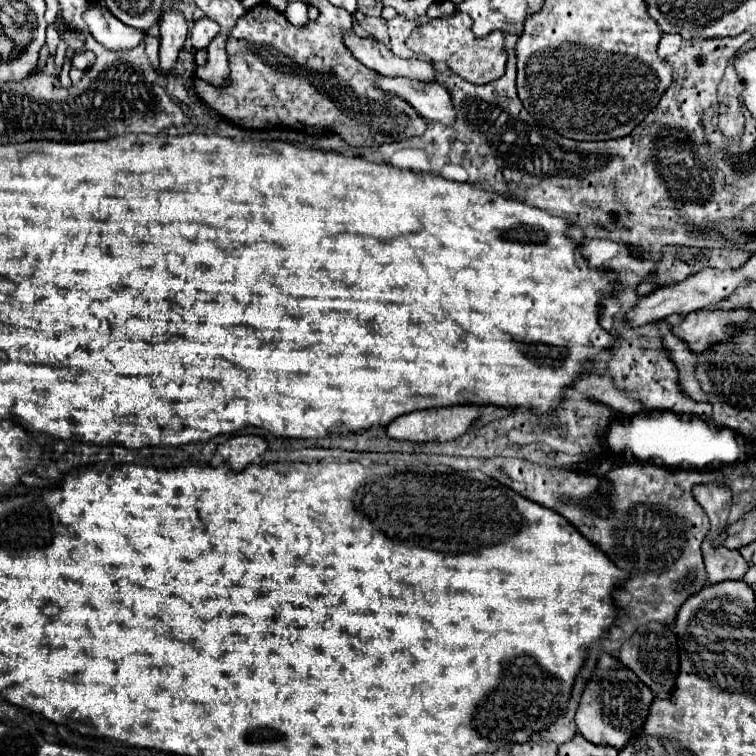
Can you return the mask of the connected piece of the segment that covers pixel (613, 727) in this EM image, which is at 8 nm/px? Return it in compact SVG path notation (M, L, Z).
M601 652L597 668L589 676L589 682L581 694L581 702L575 712L575 724L579 732L593 744L609 744L621 750L627 740L641 730L649 706L653 702L653 692L631 672L619 658Z

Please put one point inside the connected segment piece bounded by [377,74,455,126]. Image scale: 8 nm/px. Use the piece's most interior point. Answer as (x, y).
(430, 100)

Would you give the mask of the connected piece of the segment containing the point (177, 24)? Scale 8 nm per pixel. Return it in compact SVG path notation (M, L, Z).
M165 10L159 20L159 62L161 70L169 72L175 62L177 54L183 48L187 38L187 22L179 10Z

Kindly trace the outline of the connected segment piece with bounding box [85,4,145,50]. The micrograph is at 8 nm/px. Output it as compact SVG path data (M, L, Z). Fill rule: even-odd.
M95 4L85 12L85 22L99 44L111 50L127 50L135 48L145 34L141 30L133 30L117 20L105 6Z

